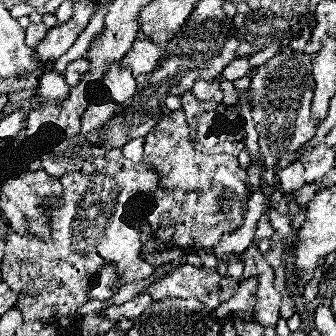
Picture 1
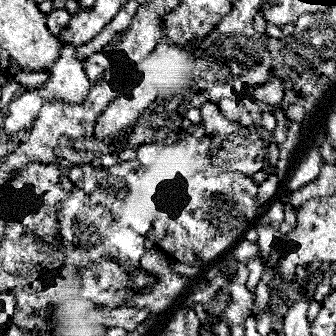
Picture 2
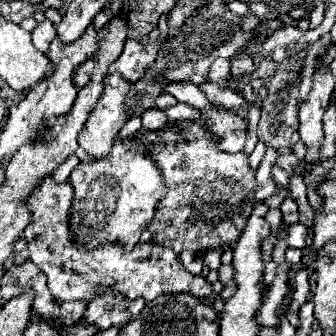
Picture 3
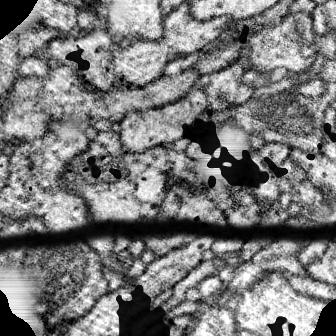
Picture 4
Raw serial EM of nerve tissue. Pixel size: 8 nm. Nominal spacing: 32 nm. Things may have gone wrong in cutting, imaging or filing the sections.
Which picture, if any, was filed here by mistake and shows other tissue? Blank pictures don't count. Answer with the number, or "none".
none

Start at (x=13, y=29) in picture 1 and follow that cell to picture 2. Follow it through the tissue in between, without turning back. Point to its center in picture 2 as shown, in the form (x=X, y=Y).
(x=20, y=27)

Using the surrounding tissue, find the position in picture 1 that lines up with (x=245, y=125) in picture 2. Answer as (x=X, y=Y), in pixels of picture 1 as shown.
(x=220, y=103)

